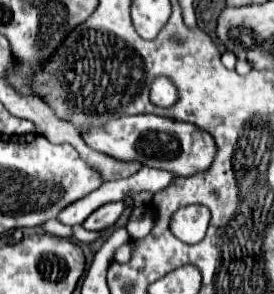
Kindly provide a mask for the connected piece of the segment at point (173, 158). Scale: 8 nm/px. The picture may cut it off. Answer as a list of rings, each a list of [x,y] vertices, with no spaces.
[[[143,114],[143,116],[121,116],[111,120],[101,128],[89,128],[83,134],[83,140],[93,148],[99,150],[115,160],[135,160],[143,166],[159,168],[173,172],[175,176],[193,176],[209,168],[209,162],[215,154],[213,138],[207,132],[201,132],[193,124],[185,124],[179,120],[169,120],[163,116]]]

